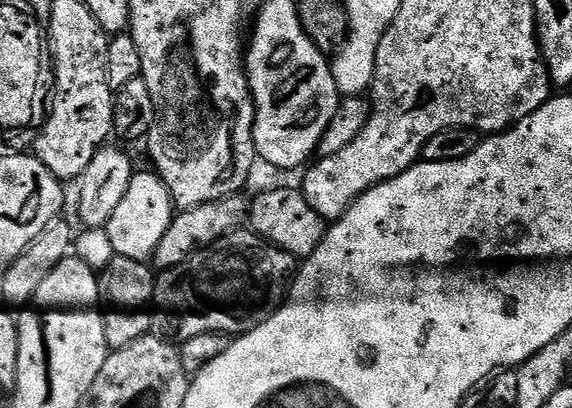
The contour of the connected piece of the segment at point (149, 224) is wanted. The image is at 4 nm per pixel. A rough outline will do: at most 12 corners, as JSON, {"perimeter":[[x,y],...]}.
{"perimeter":[[137,170],[106,228],[117,255],[151,260],[174,218],[159,175]]}

